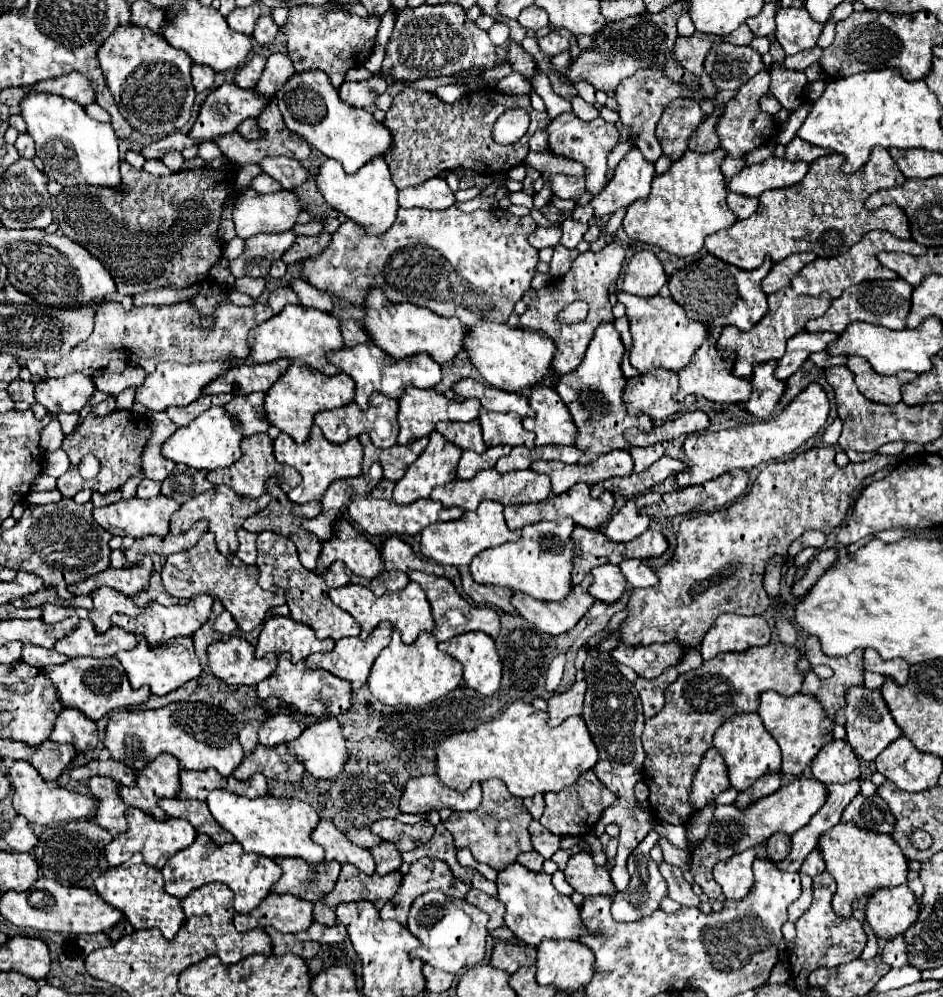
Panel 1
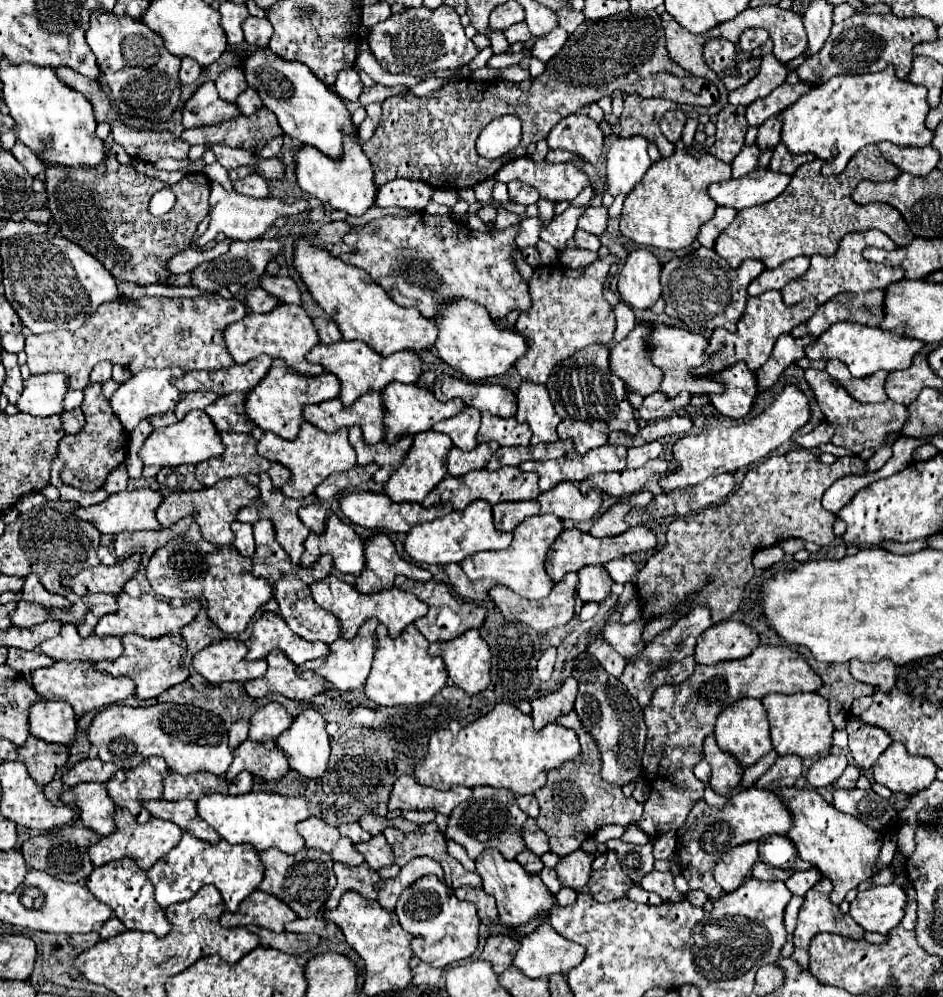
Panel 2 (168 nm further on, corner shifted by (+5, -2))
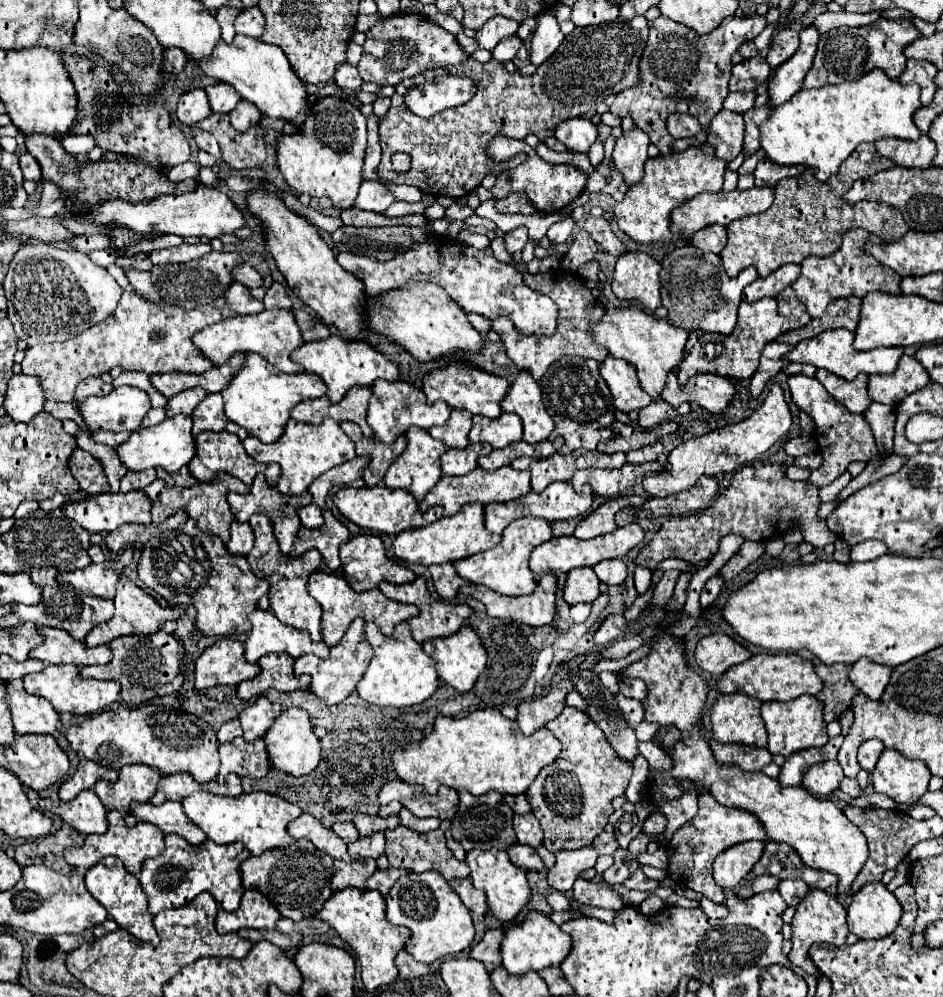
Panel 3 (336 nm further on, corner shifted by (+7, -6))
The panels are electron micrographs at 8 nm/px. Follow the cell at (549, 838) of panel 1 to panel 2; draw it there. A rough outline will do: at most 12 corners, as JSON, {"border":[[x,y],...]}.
{"border":[[533,818],[523,824],[523,840],[537,856],[549,852],[549,838]]}

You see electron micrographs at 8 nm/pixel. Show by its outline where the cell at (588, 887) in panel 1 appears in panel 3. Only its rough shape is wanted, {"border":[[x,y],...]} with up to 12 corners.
{"border":[[593,846],[561,850],[547,874],[551,888],[569,892],[595,866]]}

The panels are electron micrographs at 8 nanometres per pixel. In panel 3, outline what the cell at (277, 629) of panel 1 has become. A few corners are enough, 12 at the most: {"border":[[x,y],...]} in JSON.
{"border":[[271,612],[249,614],[245,660],[269,652],[329,656],[325,642],[281,624]]}

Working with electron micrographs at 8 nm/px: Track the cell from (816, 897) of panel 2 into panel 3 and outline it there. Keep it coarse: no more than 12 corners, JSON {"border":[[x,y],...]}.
{"border":[[809,890],[791,920],[791,964],[811,975],[815,942],[845,944],[847,912]]}

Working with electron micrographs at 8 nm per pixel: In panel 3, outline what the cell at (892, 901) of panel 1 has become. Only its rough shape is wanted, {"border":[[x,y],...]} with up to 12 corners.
{"border":[[883,882],[861,886],[847,924],[861,940],[889,936],[901,904]]}

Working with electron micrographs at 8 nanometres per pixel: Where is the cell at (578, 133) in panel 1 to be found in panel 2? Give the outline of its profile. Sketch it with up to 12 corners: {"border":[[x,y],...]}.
{"border":[[585,114],[563,118],[547,136],[549,148],[597,162],[603,132]]}

